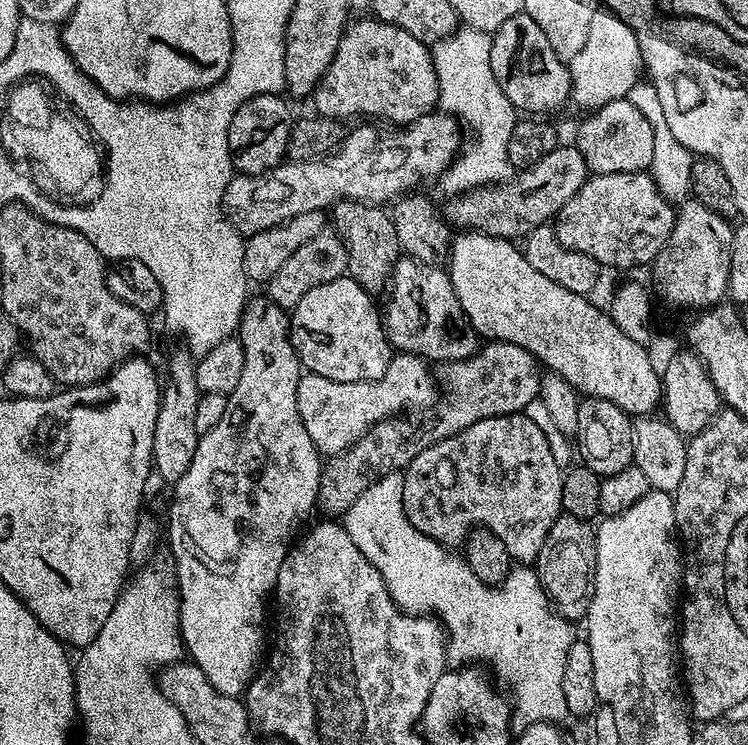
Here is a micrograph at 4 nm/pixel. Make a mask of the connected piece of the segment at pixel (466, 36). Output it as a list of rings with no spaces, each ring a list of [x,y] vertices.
[[[467,26],[457,27],[452,35],[437,40],[431,45],[432,61],[440,86],[439,107],[462,121],[463,127],[473,132],[472,141],[453,160],[443,174],[442,183],[448,194],[469,192],[482,184],[503,182],[513,175],[514,169],[508,160],[510,134],[518,119],[518,109],[502,94],[502,86],[490,70],[489,33]]]

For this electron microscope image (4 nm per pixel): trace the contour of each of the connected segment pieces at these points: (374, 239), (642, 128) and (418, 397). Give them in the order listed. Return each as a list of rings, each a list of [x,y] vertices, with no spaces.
[[[338,200],[330,209],[330,224],[348,251],[347,275],[367,292],[383,293],[391,281],[393,264],[402,256],[391,215],[383,207],[374,204],[363,204],[357,200]]]
[[[627,98],[615,100],[606,106],[589,111],[576,132],[574,146],[586,158],[592,174],[626,174],[648,172],[654,162],[654,129],[646,114],[630,106]]]
[[[401,352],[393,355],[386,374],[377,380],[334,382],[305,371],[298,382],[298,414],[302,414],[302,426],[306,426],[306,434],[310,434],[316,449],[325,457],[337,456],[380,421],[411,413],[411,408],[427,409],[437,396],[438,385],[429,361]]]

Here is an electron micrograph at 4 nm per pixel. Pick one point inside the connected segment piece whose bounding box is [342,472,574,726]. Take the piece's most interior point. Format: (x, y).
(513, 626)

